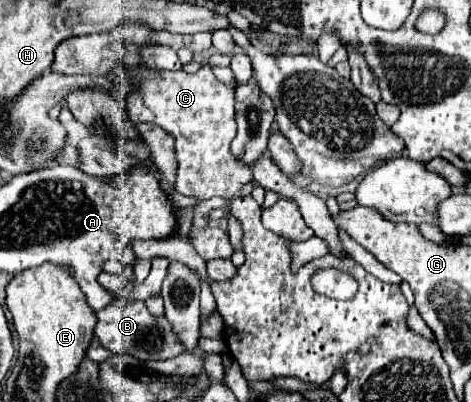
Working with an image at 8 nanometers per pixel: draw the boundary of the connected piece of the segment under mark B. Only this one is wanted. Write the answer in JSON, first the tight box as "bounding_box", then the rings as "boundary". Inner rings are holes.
{"bounding_box":[95,298,185,360],"boundary":[[[123,298],[97,312],[95,336],[99,338],[101,346],[113,354],[131,354],[139,360],[167,360],[185,350],[165,316],[153,316],[145,302],[123,302]]]}

